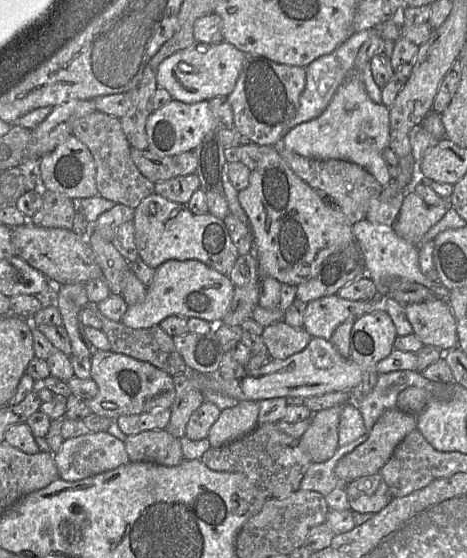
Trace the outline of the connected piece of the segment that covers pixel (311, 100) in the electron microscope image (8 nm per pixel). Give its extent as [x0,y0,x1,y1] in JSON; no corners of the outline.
[289,25,382,127]

